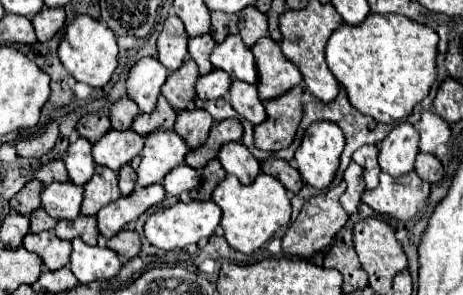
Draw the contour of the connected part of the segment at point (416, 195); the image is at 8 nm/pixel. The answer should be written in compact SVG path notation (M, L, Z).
M410 171L410 173L400 175L400 177L392 177L392 175L388 175L388 173L380 173L380 183L378 183L378 187L372 189L372 191L364 191L362 201L364 201L366 205L370 205L376 215L390 215L390 217L396 217L396 219L400 219L400 221L408 221L408 219L412 219L412 217L418 213L418 209L426 203L428 195L430 195L430 183L424 181L424 179L420 179L420 177L416 175L416 171Z

